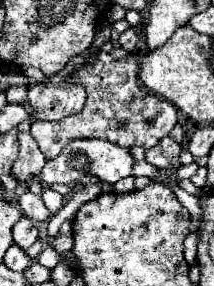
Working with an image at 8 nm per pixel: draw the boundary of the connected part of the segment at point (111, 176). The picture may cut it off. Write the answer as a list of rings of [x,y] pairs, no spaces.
[[[75,139],[75,141],[69,141],[67,147],[63,147],[59,157],[45,163],[45,167],[41,169],[41,179],[47,185],[71,183],[79,179],[79,169],[81,169],[85,175],[93,175],[103,183],[117,183],[119,179],[131,175],[131,165],[133,165],[131,153],[115,143],[109,143],[103,139]]]

